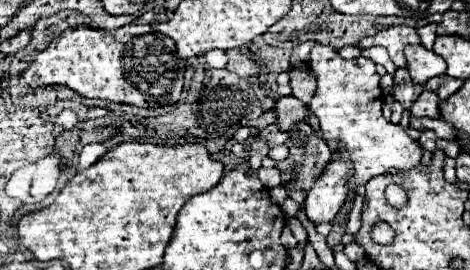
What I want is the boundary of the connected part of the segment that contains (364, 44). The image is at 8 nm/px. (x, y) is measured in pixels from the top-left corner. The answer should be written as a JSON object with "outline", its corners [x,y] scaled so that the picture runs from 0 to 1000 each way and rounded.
{"outline":[[[826,96],[817,111],[809,111],[796,133],[770,141],[762,156],[766,178],[787,178],[787,170],[817,170],[830,193],[830,215],[843,244],[864,244],[864,215],[860,215],[860,170],[864,163],[894,163],[889,119],[885,104],[872,96]]]}

